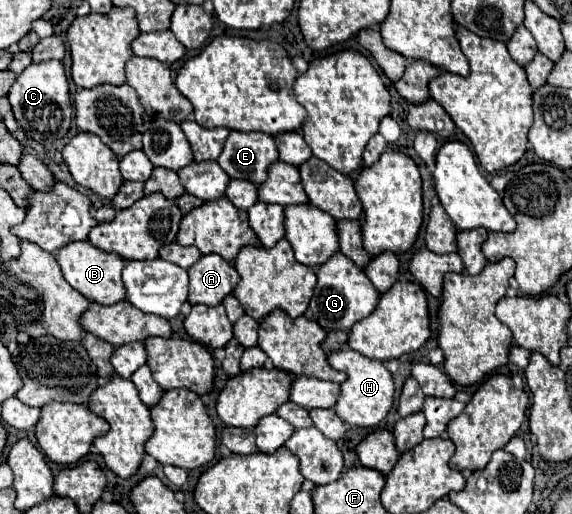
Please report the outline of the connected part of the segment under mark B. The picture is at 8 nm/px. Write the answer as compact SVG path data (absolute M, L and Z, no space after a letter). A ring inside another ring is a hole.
M87 240L85 242L71 242L69 246L63 246L57 252L57 262L63 270L65 280L79 290L87 300L95 300L99 304L115 304L125 300L125 288L121 282L121 268L125 260L117 256L115 252L103 252L99 248L93 248Z

